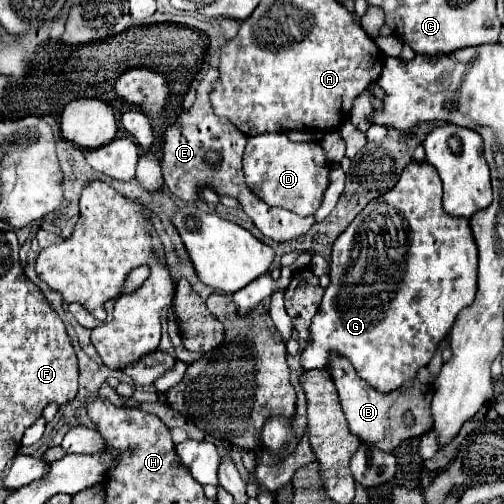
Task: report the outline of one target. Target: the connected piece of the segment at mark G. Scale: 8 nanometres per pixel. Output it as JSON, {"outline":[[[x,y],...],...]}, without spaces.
{"outline":[[[412,162],[408,164],[408,168],[404,168],[404,172],[400,172],[400,178],[396,182],[396,186],[392,190],[388,190],[384,196],[378,196],[376,200],[372,200],[354,220],[352,224],[336,238],[334,246],[332,246],[332,256],[330,256],[330,286],[324,292],[322,304],[318,314],[312,320],[312,342],[302,350],[302,370],[314,370],[314,368],[328,368],[328,356],[330,352],[338,352],[342,356],[346,356],[356,372],[360,374],[360,378],[364,378],[370,386],[374,386],[380,392],[392,392],[396,388],[400,388],[406,380],[416,376],[416,370],[426,366],[434,354],[434,350],[438,348],[438,342],[444,340],[458,316],[458,312],[466,306],[472,304],[474,294],[476,294],[476,266],[478,264],[478,250],[476,250],[476,242],[470,230],[470,222],[464,218],[454,218],[448,216],[442,208],[442,184],[440,184],[440,176],[436,172],[436,168],[432,168],[432,164],[428,162]]]}

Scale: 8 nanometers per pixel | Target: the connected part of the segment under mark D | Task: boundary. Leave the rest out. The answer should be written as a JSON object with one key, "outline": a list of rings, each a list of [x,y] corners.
{"outline":[[[284,132],[252,136],[244,150],[246,184],[264,202],[288,208],[300,216],[310,216],[318,210],[322,192],[328,186],[328,170],[330,162],[318,142],[290,142]]]}

